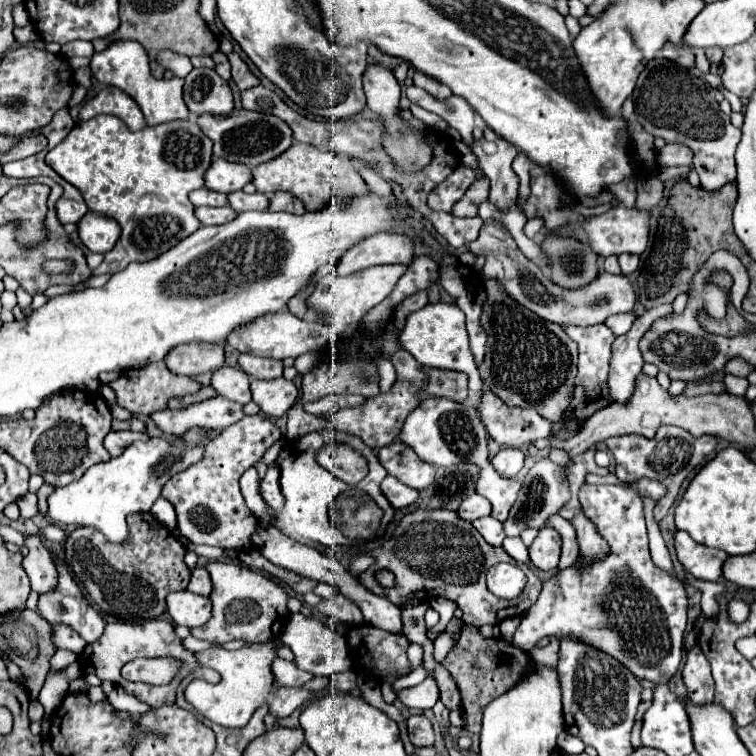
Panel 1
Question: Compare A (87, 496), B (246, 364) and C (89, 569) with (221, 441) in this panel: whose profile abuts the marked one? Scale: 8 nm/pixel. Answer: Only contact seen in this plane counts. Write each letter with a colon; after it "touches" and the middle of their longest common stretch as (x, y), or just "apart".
A: touches (185, 468)
B: apart
C: touches (180, 536)

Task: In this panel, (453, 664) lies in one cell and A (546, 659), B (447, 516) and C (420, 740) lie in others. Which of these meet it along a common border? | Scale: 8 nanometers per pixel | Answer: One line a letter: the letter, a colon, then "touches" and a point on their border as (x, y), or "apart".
A: touches (531, 658)
B: touches (472, 624)
C: apart

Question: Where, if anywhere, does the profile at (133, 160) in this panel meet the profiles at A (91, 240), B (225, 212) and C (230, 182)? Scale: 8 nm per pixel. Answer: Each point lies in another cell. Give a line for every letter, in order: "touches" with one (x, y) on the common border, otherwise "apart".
A: touches (112, 218)
B: touches (197, 218)
C: touches (206, 171)

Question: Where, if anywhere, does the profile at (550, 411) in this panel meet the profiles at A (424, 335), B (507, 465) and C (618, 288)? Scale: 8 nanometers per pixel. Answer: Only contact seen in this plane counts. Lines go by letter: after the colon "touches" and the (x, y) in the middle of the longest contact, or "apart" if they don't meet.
A: touches (480, 376)
B: apart
C: touches (522, 305)

